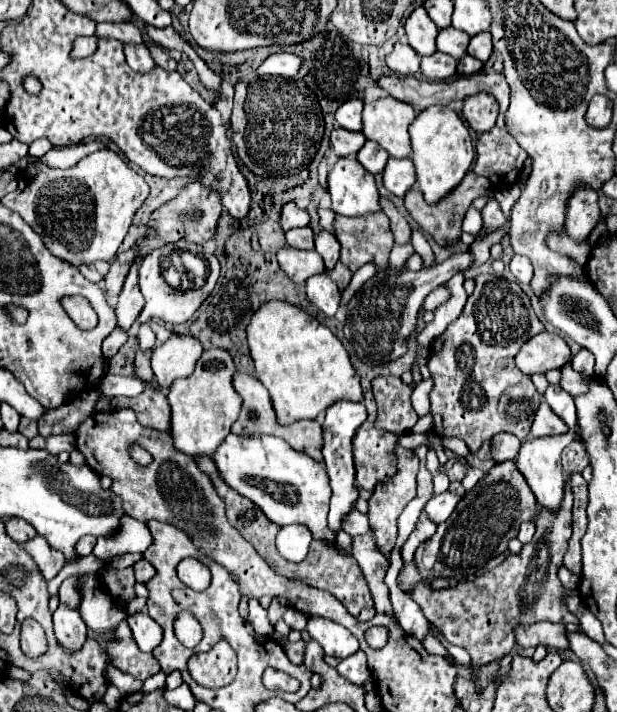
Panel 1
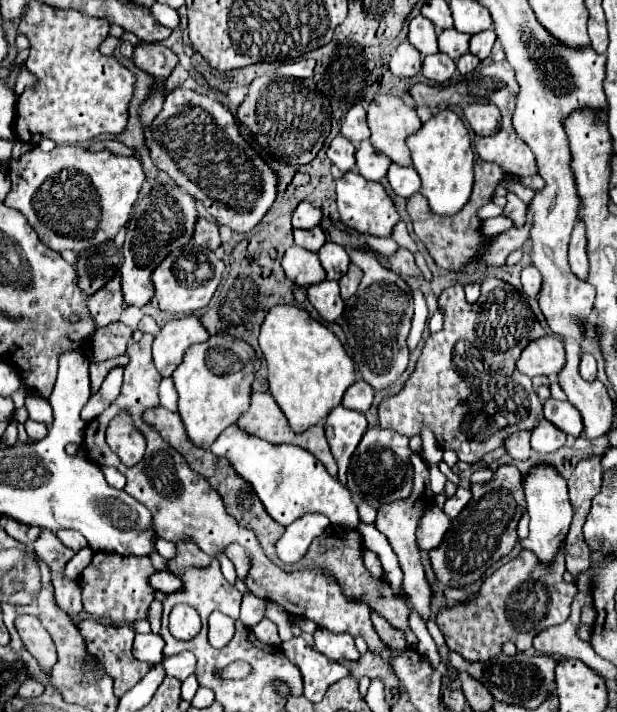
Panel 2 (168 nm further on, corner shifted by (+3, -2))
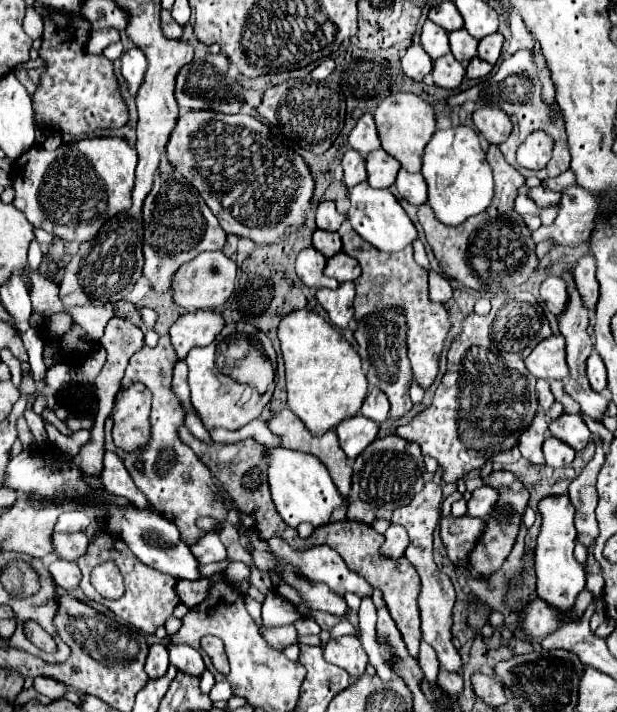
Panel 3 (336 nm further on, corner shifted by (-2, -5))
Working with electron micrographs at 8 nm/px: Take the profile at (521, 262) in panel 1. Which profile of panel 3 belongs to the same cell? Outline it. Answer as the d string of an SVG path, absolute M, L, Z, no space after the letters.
M556 276L547 277L541 283L539 291L553 315L559 315L565 309L565 303L567 303L567 285L565 285L563 279Z

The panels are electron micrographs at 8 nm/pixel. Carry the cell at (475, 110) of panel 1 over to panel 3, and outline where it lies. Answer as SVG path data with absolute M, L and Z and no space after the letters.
M483 107L483 109L477 109L473 113L473 123L477 127L477 131L481 135L485 135L485 139L489 143L503 143L507 137L509 137L509 131L511 131L511 121L507 117L505 111L497 109L497 107Z

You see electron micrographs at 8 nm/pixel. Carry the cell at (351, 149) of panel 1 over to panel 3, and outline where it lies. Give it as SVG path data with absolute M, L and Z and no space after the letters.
M349 149L345 155L343 155L343 169L345 169L345 185L347 187L353 187L361 181L367 179L367 171L365 171L365 159L361 157L361 153Z

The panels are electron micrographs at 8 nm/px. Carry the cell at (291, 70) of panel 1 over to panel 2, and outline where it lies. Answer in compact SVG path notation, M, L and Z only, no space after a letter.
M302 60L302 62L294 62L294 64L284 64L284 66L280 66L280 68L278 68L278 74L304 80L304 78L312 78L314 66L316 66L316 60Z

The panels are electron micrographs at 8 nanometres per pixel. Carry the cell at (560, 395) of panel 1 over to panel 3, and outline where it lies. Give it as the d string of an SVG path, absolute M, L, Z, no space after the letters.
M563 413L561 417L557 417L555 421L549 423L549 431L557 439L571 445L575 451L583 449L589 443L589 437L591 437L591 431L587 429L587 425L585 425L585 421L579 413L577 415Z

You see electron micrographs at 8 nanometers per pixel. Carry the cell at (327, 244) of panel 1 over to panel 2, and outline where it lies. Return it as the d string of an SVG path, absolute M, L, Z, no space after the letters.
M328 240L328 244L324 248L320 248L318 256L328 274L328 280L340 280L348 272L350 258L342 246Z

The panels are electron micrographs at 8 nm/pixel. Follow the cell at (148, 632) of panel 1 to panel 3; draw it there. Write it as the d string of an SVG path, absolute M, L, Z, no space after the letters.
M155 643L149 647L149 653L147 653L147 661L145 661L145 673L155 679L155 677L161 677L165 675L169 667L169 651L163 643Z

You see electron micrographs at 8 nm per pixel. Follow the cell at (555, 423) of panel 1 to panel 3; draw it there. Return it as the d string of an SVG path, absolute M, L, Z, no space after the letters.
M549 437L543 443L543 455L545 455L545 463L551 467L565 467L573 461L575 457L575 449L569 447L567 443L561 443L557 437Z

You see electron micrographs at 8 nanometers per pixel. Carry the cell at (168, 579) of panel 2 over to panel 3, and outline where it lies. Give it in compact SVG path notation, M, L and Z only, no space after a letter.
M218 572L210 578L199 579L197 583L189 583L189 581L185 581L185 579L179 579L175 591L177 591L181 603L185 603L187 607L195 607L195 605L199 605L199 603L207 597L209 585L215 583L215 581L221 581L224 577L224 572Z

